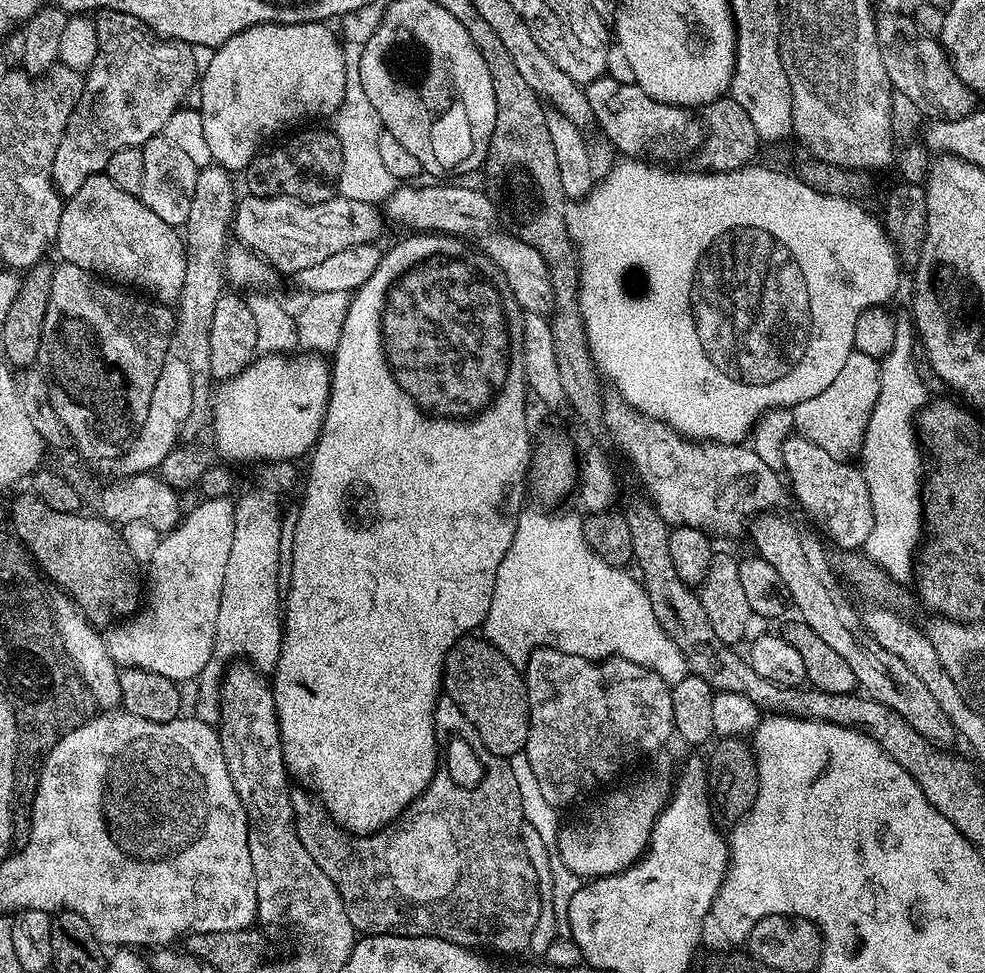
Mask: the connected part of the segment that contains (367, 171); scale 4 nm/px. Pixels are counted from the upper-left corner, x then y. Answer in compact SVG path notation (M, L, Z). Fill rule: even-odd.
M352 64L352 76L346 76L346 90L348 100L342 98L344 112L338 110L334 117L334 131L338 142L342 142L342 174L336 190L348 200L376 206L396 191L398 182L382 162L378 150L382 125L378 118L378 110L372 112L374 105L366 95L366 90L362 90L362 78L356 80L356 64Z

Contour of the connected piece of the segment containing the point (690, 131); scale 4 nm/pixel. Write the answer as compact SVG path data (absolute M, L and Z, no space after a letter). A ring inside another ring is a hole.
M607 74L590 82L586 91L593 121L598 128L600 124L601 130L620 154L628 158L640 158L647 154L664 162L676 159L677 165L692 170L732 172L735 168L751 165L756 147L762 144L754 130L754 122L750 122L750 114L746 114L746 110L742 110L742 106L731 98L695 106L666 104L646 94L637 84L619 84Z

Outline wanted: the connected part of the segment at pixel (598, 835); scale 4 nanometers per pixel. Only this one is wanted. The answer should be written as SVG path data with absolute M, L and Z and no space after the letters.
M660 772L649 780L640 780L629 788L620 788L608 796L601 812L592 812L581 824L568 824L554 842L562 862L581 878L609 876L635 864L648 850L648 843L664 805L674 788L673 777Z

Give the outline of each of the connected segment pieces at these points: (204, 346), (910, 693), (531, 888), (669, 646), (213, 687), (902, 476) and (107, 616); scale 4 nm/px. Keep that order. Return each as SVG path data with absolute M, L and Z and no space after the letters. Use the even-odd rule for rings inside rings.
M208 162L194 182L194 198L190 202L190 214L182 235L186 245L186 282L182 282L182 294L174 312L174 336L179 340L179 351L190 366L194 378L194 400L190 416L186 418L183 439L195 441L203 428L210 424L210 405L214 399L214 381L210 370L210 322L214 322L214 305L226 291L226 253L229 251L230 221L236 215L238 195L232 185L233 173L221 164Z
M756 514L751 517L755 551L766 562L770 562L774 570L778 570L783 591L790 597L794 608L800 611L797 612L799 619L804 620L806 626L810 626L810 630L818 634L818 638L826 641L839 654L842 662L850 666L850 670L854 670L859 691L869 700L880 702L882 706L894 710L894 714L898 714L910 727L918 730L922 738L926 738L931 744L937 744L939 748L947 749L952 746L948 744L957 743L956 728L946 718L946 714L942 714L938 702L934 702L934 694L926 690L926 684L914 674L914 670L910 670L910 666L906 666L902 658L894 658L894 654L878 646L875 640L862 635L861 613L856 613L855 606L840 589L841 581L834 568L832 573L827 554L820 548L811 548L804 541L799 526L790 517L768 515L772 514Z
M445 694L436 701L436 731L443 739L445 736L448 740L456 740L449 742L448 757L445 760L443 757L442 763L437 767L432 781L428 784L428 789L418 799L413 800L397 820L391 820L378 832L353 834L341 828L311 792L296 790L291 793L291 798L292 809L296 815L298 838L302 842L302 846L306 846L310 858L314 858L318 862L318 866L322 866L322 874L326 874L326 878L330 878L330 882L334 882L334 886L342 898L342 906L346 906L346 914L352 925L355 926L357 933L364 936L433 936L473 950L489 948L492 952L525 951L530 942L530 934L534 934L534 926L538 926L540 884L523 845L522 830L526 823L526 817L524 817L524 800L520 797L520 784L516 781L516 772L508 765L511 763L505 757L495 756L480 744L479 736L475 732L474 726L467 720L466 714Z
M591 548L586 550L586 558L582 560L564 560L564 588L516 588L518 584L502 567L498 570L498 578L494 578L494 598L490 598L489 610L492 616L486 614L482 636L517 666L527 664L536 648L556 648L567 656L581 656L597 662L609 658L629 660L657 672L670 686L682 682L682 678L690 675L682 650L670 642L666 630L662 630L658 618L654 618L643 583L633 573L632 577L624 571L628 570L607 564Z
M257 487L255 491L248 492L241 500L235 501L236 517L232 523L234 544L230 546L230 562L226 562L226 578L218 606L216 645L210 662L198 677L198 685L200 684L198 716L210 725L215 725L220 719L222 677L229 661L233 658L247 658L253 668L271 674L276 670L278 654L282 650L284 637L282 572L280 576L282 500L279 495L262 487Z
M897 315L894 344L879 361L881 390L858 453L858 467L868 483L874 516L870 538L866 538L863 551L896 582L913 575L914 557L922 543L920 531L926 528L922 519L922 448L914 421L920 409L928 403L930 393L924 385L922 372L916 369L912 340L914 344L913 317Z
M26 490L17 498L16 505L12 508L10 528L38 563L43 575L49 581L52 579L60 587L57 589L71 596L75 604L86 614L88 620L97 626L112 626L137 611L142 600L142 592L140 596L142 572L134 554L130 554L130 546L126 546L123 531L115 523L97 518L95 515L94 517L82 515L79 511L63 513L52 510L42 497L37 496L32 490Z

